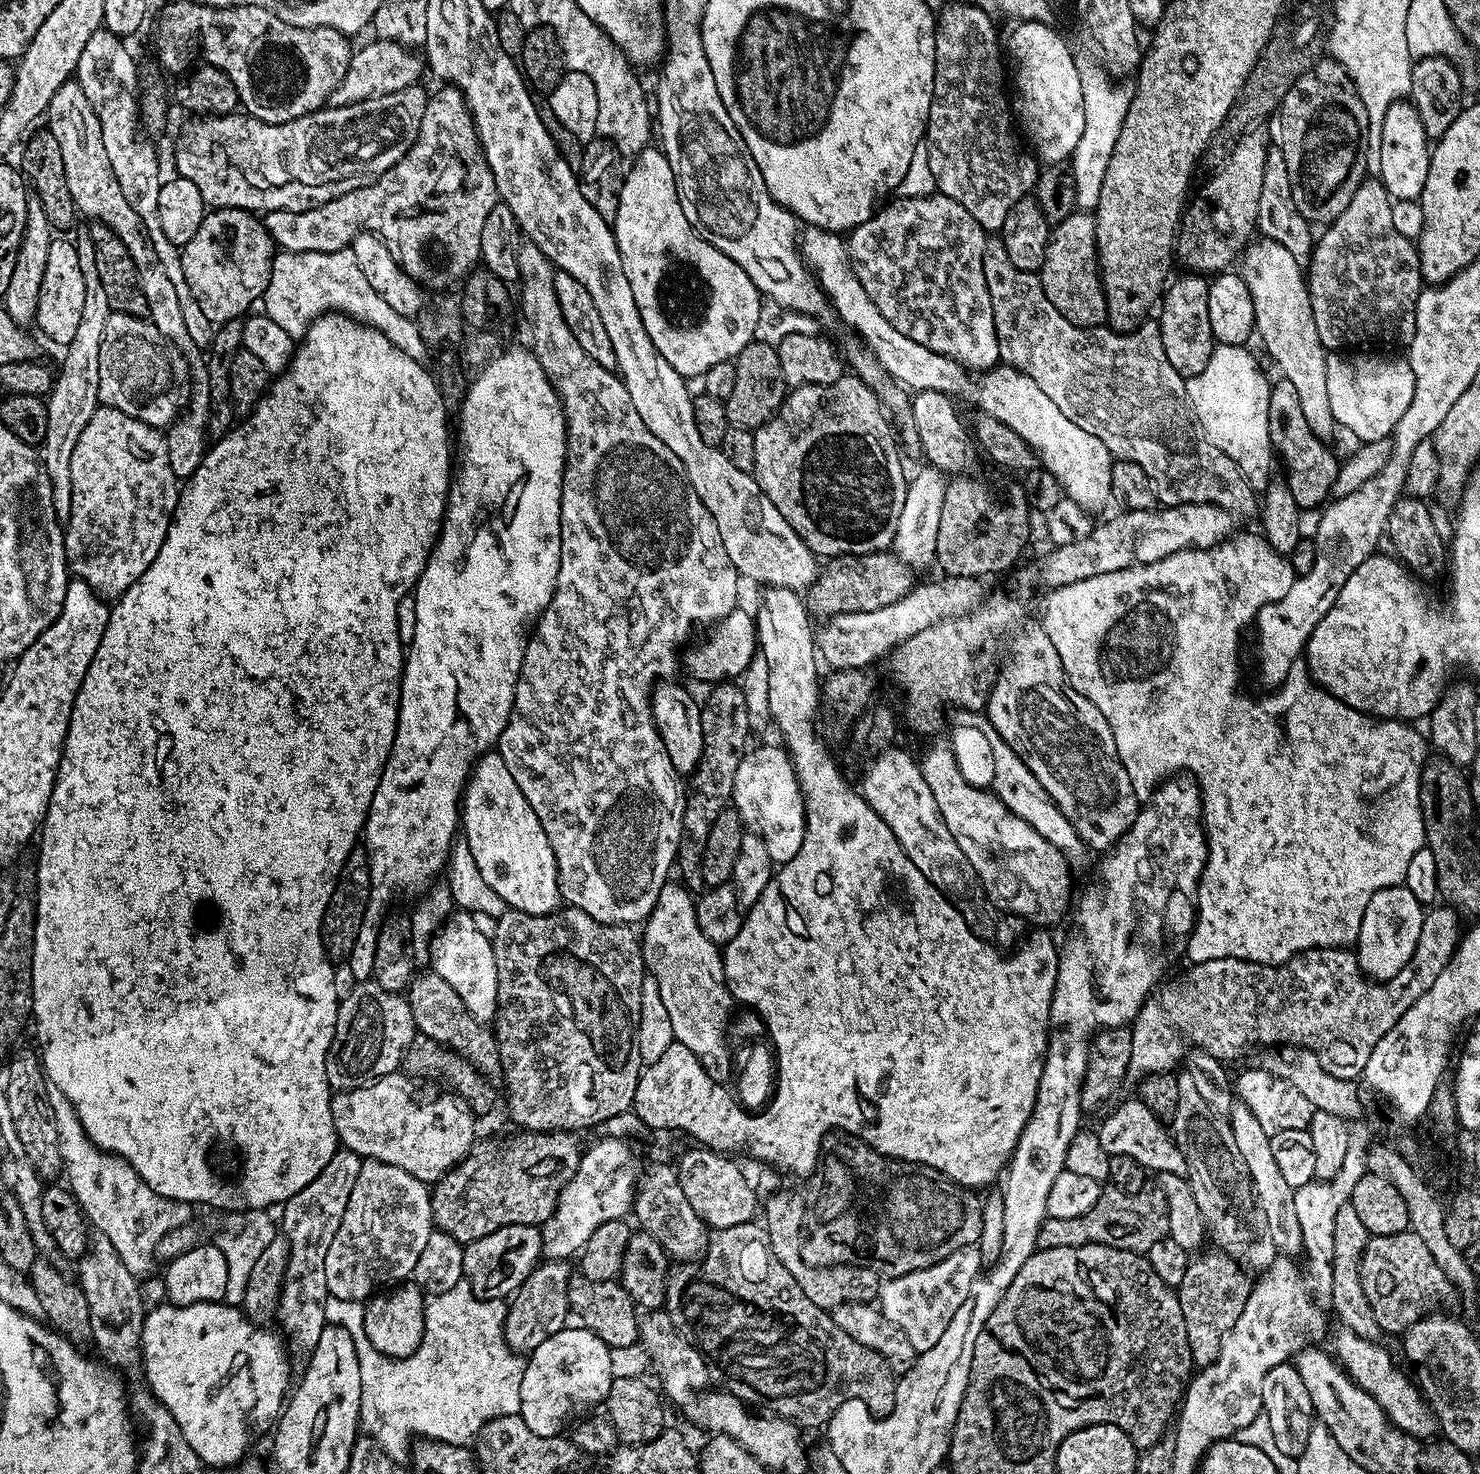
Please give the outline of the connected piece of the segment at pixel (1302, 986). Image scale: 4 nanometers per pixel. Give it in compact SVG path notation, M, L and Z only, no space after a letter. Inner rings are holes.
M1451 906L1436 907L1429 907L1425 911L1424 921L1422 922L1422 934L1418 934L1418 946L1414 950L1410 962L1406 962L1406 966L1402 966L1402 970L1398 970L1398 974L1394 974L1394 978L1383 982L1367 979L1364 973L1360 971L1360 963L1356 960L1355 951L1349 950L1344 946L1338 948L1307 948L1304 952L1291 956L1284 964L1255 964L1249 960L1239 960L1238 958L1214 958L1210 962L1192 964L1189 967L1189 972L1181 980L1176 980L1173 984L1166 986L1164 984L1159 989L1159 992L1161 991L1160 996L1158 994L1150 995L1142 1004L1135 1020L1131 1022L1132 1057L1130 1058L1130 1066L1128 1067L1128 1075L1126 1077L1127 1083L1129 1085L1132 1083L1132 1086L1136 1086L1139 1085L1140 1081L1145 1080L1148 1076L1152 1076L1155 1072L1172 1072L1174 1068L1172 1064L1179 1065L1182 1060L1180 1036L1184 1040L1189 1040L1189 1045L1203 1048L1204 1051L1217 1058L1225 1058L1224 1056L1230 1055L1231 1052L1240 1052L1243 1048L1250 1047L1251 1044L1295 1046L1301 1050L1312 1052L1315 1056L1319 1056L1324 1061L1326 1071L1334 1074L1334 1078L1355 1081L1363 1073L1374 1046L1378 1046L1378 1042L1386 1034L1386 1030L1390 1030L1394 1026L1394 1022L1398 1022L1398 1018L1402 1018L1402 1014L1406 1014L1406 1010L1410 1010L1410 1006L1414 1006L1414 1002L1418 1002L1418 998L1422 998L1422 994L1426 994L1426 990L1430 990L1430 986L1434 986L1438 974L1442 974L1442 970L1448 965L1450 958L1456 952L1456 947L1460 944L1460 937L1462 935L1462 927L1460 928L1460 920L1462 921L1461 913Z

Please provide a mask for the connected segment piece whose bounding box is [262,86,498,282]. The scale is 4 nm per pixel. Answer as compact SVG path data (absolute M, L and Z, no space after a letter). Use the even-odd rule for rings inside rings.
M444 86L441 92L432 92L428 97L426 116L422 118L422 126L418 138L413 142L412 149L398 161L386 174L382 174L373 184L368 184L358 190L350 190L330 202L322 202L322 206L307 208L301 212L294 210L274 210L263 217L262 223L271 236L273 245L277 249L286 252L337 252L349 247L352 241L360 233L376 233L380 240L390 250L390 254L396 253L398 246L398 263L400 266L408 266L406 270L420 270L426 266L424 248L434 246L432 242L440 242L438 238L452 238L452 252L448 250L444 256L448 258L450 270L440 270L448 278L458 278L461 282L468 279L469 272L481 263L479 243L482 237L482 226L489 217L490 210L498 202L496 194L496 182L494 174L484 157L484 150L480 147L480 135L476 132L476 123L472 121L472 111L464 101L464 95L455 86ZM454 202L460 204L460 210L448 212L448 206L454 206Z

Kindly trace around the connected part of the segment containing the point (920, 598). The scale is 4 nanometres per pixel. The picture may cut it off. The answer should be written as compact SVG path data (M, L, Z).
M949 576L936 580L933 584L917 583L898 602L882 606L873 612L847 612L829 616L823 621L824 629L815 633L819 655L832 670L864 670L867 664L875 662L879 656L887 657L892 649L903 640L926 630L943 620L953 620L965 616L986 599L985 581L978 576Z

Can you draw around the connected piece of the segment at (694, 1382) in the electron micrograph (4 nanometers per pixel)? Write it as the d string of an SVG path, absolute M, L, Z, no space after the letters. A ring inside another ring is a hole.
M652 1310L645 1316L648 1317L640 1320L639 1343L644 1344L657 1374L662 1378L662 1384L667 1389L664 1389L665 1397L680 1406L688 1417L697 1419L702 1407L700 1393L707 1389L706 1384L712 1380L712 1372L706 1357L676 1329L667 1311Z

